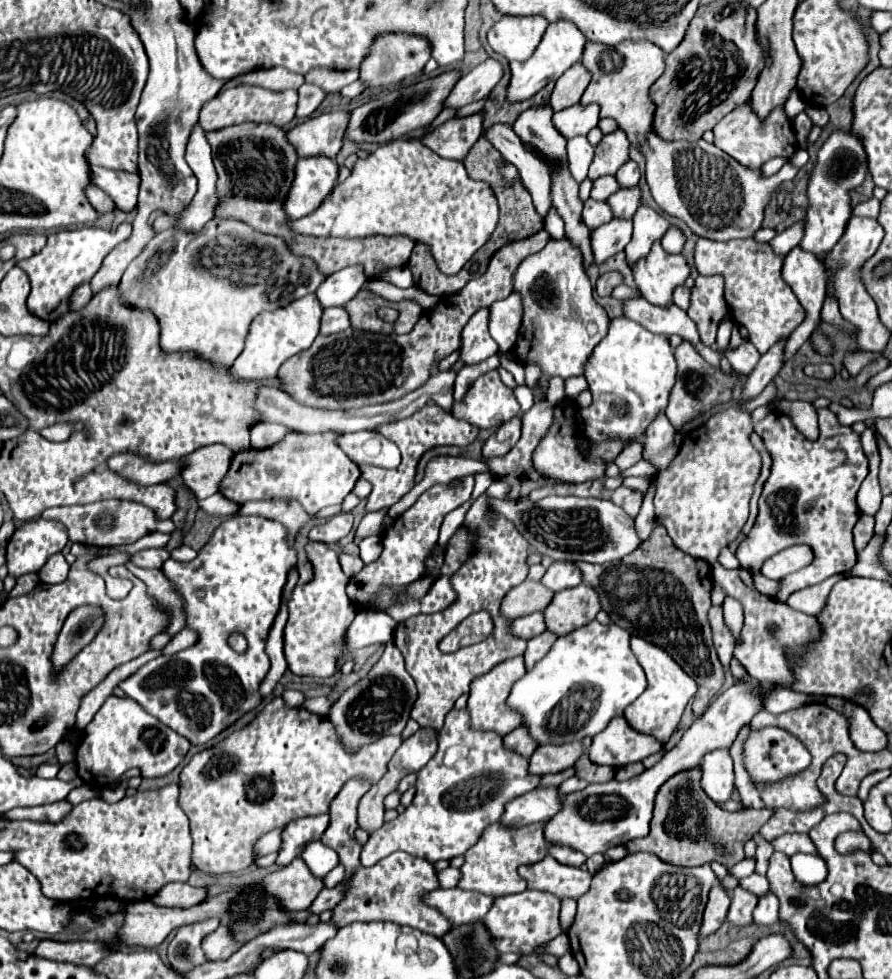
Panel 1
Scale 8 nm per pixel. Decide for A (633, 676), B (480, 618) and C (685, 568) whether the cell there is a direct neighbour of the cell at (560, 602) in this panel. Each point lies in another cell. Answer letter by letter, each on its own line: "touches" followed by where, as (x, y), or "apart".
A: touches (577, 627)
B: apart
C: touches (596, 591)

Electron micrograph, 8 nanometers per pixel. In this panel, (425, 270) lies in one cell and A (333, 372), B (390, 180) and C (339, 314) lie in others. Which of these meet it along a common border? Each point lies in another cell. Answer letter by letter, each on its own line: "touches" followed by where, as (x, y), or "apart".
A: touches (466, 284)
B: touches (436, 262)
C: apart

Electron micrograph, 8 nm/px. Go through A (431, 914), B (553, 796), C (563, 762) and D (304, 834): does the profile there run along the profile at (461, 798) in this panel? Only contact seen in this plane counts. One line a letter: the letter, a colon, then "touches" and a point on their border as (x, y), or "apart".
A: touches (400, 851)
B: touches (516, 798)
C: touches (532, 772)
D: apart

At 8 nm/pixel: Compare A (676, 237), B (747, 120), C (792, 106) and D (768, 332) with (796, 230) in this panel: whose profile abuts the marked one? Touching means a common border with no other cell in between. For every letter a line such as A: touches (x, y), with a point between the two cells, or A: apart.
A: apart
B: apart
C: apart
D: touches (774, 250)

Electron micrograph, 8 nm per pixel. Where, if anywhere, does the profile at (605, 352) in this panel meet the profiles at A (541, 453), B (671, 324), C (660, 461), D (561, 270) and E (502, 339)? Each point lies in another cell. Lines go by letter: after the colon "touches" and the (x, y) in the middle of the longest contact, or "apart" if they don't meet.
A: touches (608, 439)
B: touches (645, 327)
C: touches (650, 424)
D: touches (595, 347)
E: apart

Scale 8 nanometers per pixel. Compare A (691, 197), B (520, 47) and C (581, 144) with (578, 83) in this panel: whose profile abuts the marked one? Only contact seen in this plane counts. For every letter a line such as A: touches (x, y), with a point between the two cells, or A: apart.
A: touches (588, 82)
B: apart
C: apart

